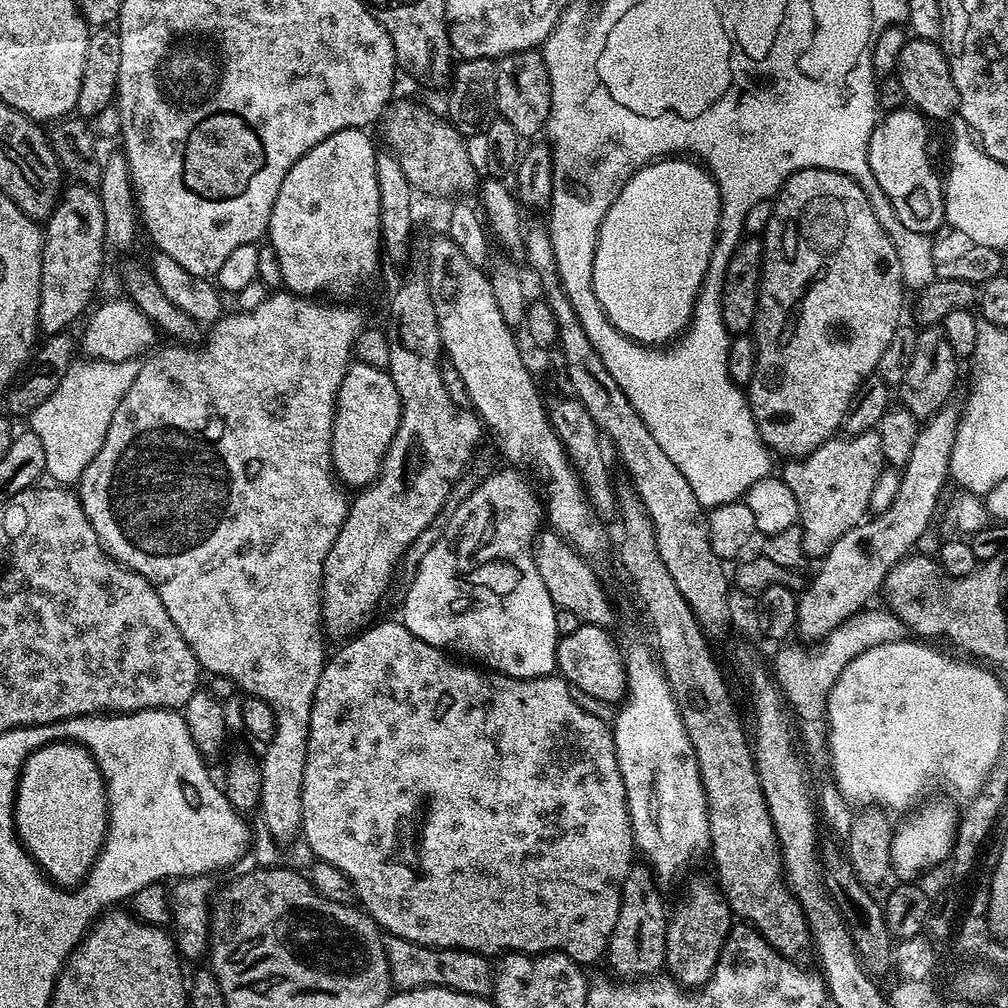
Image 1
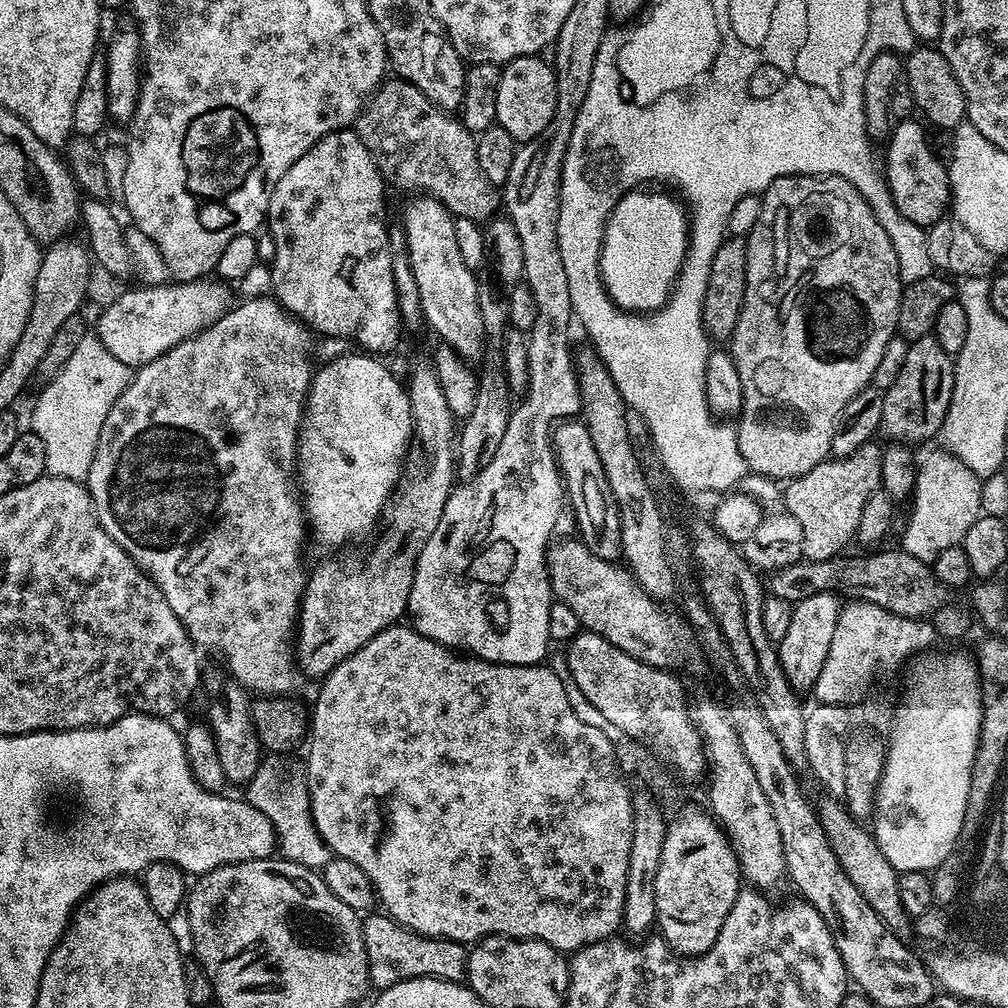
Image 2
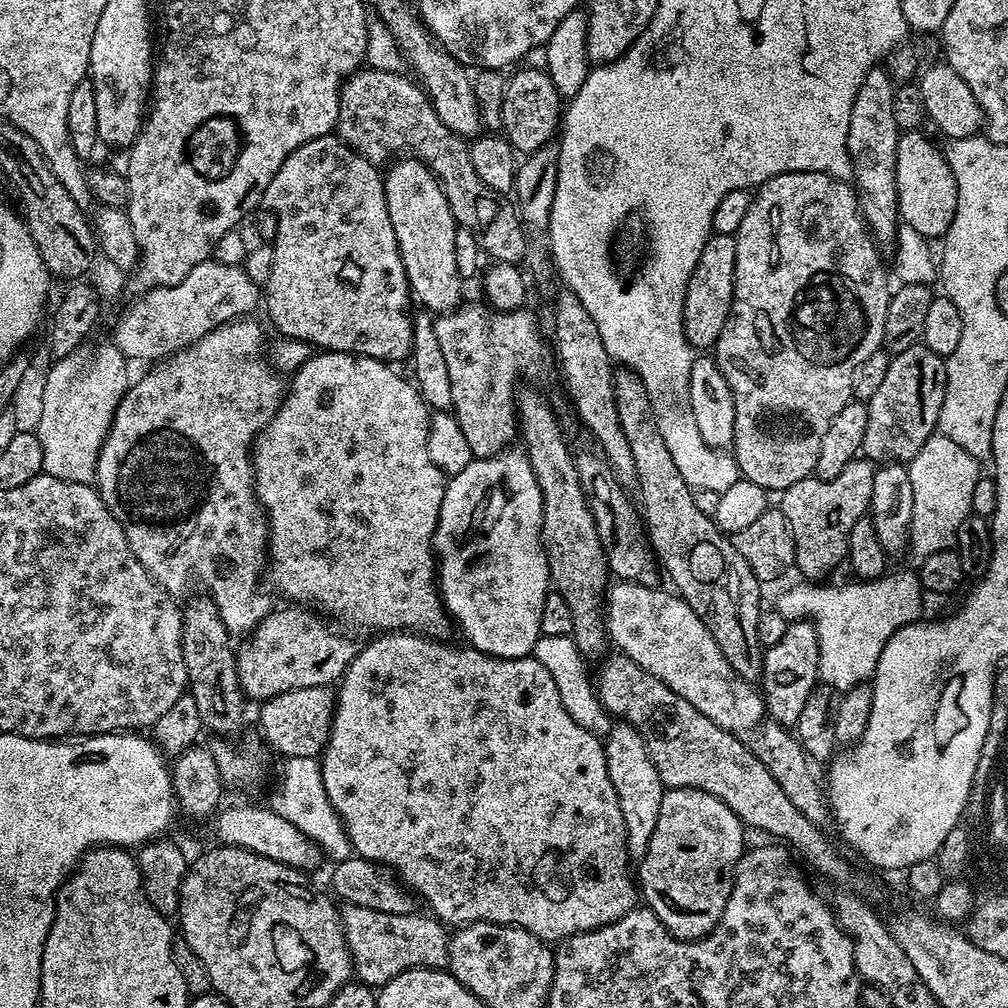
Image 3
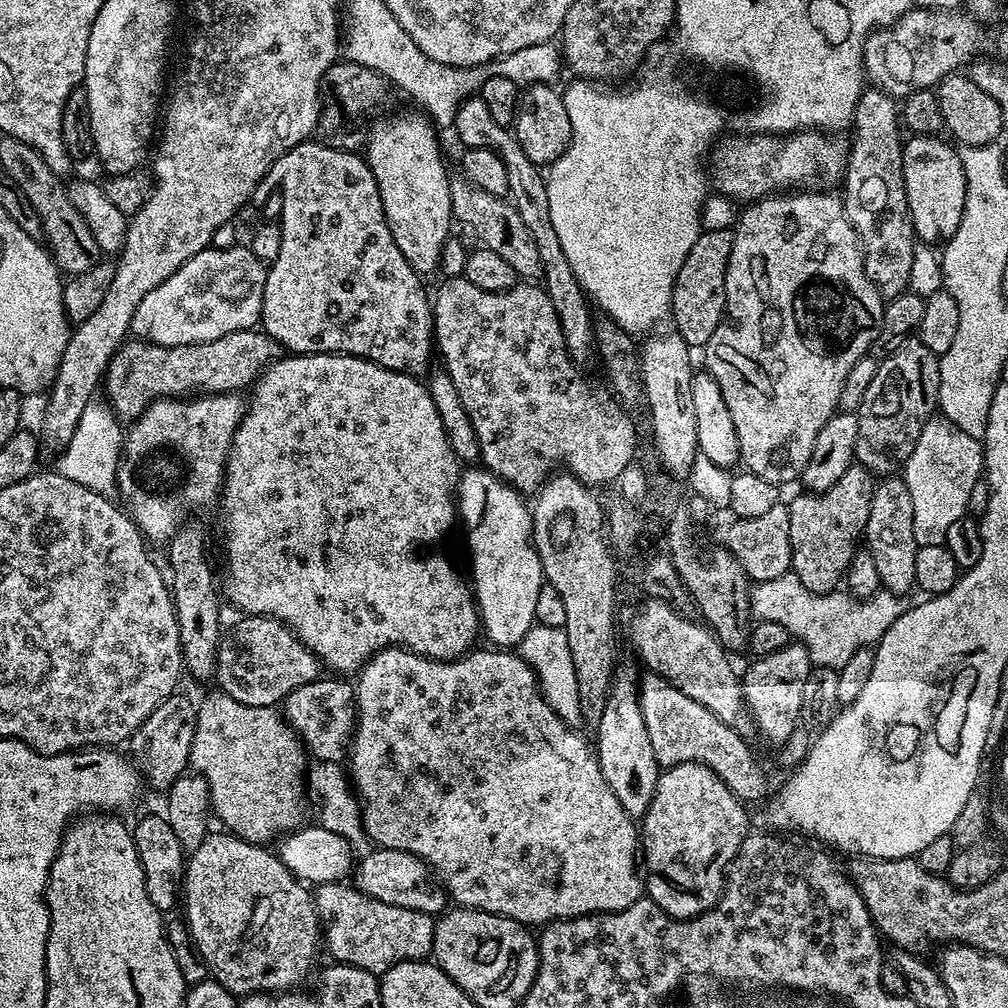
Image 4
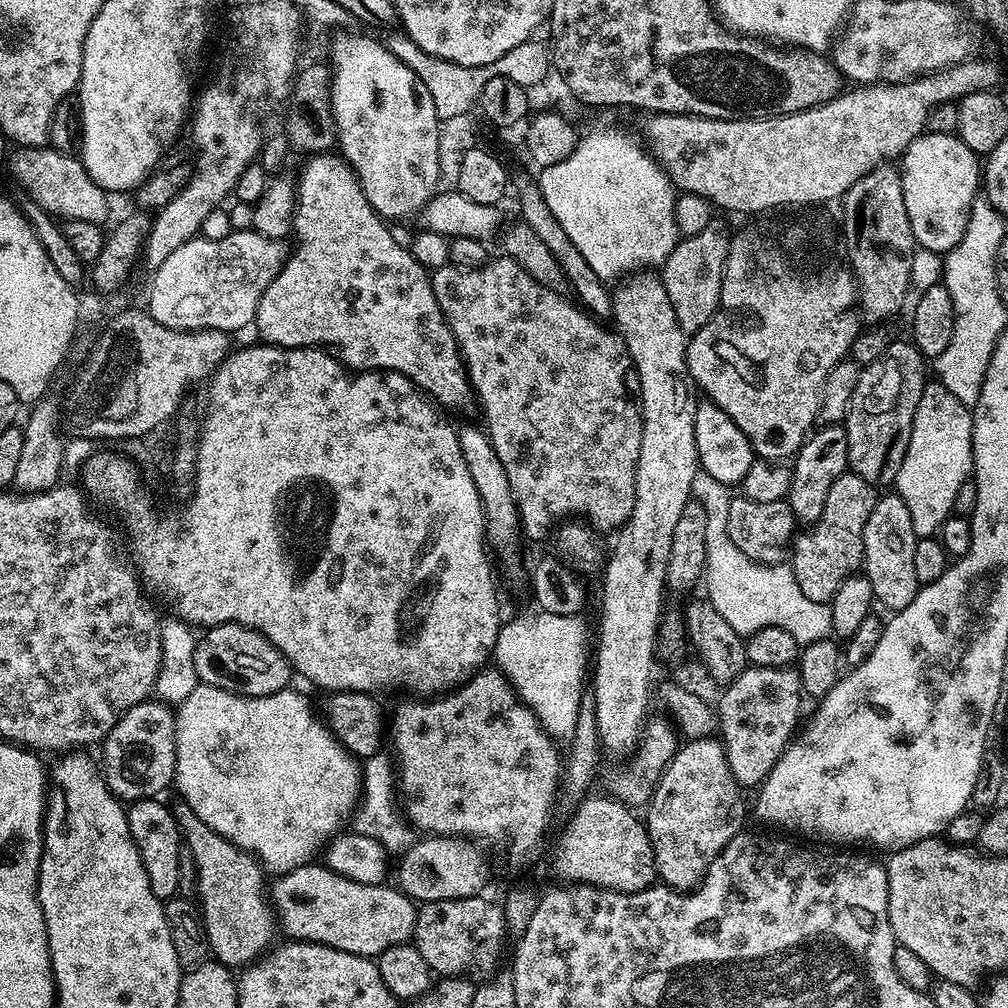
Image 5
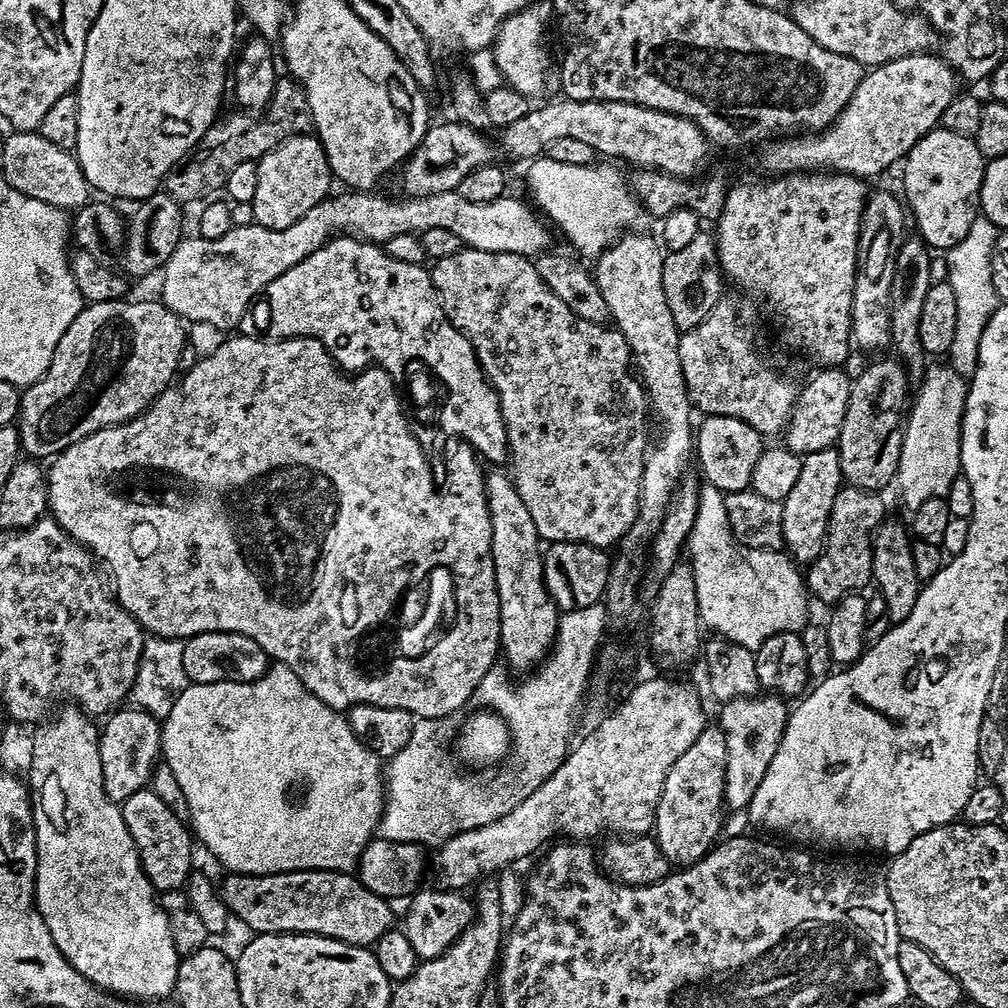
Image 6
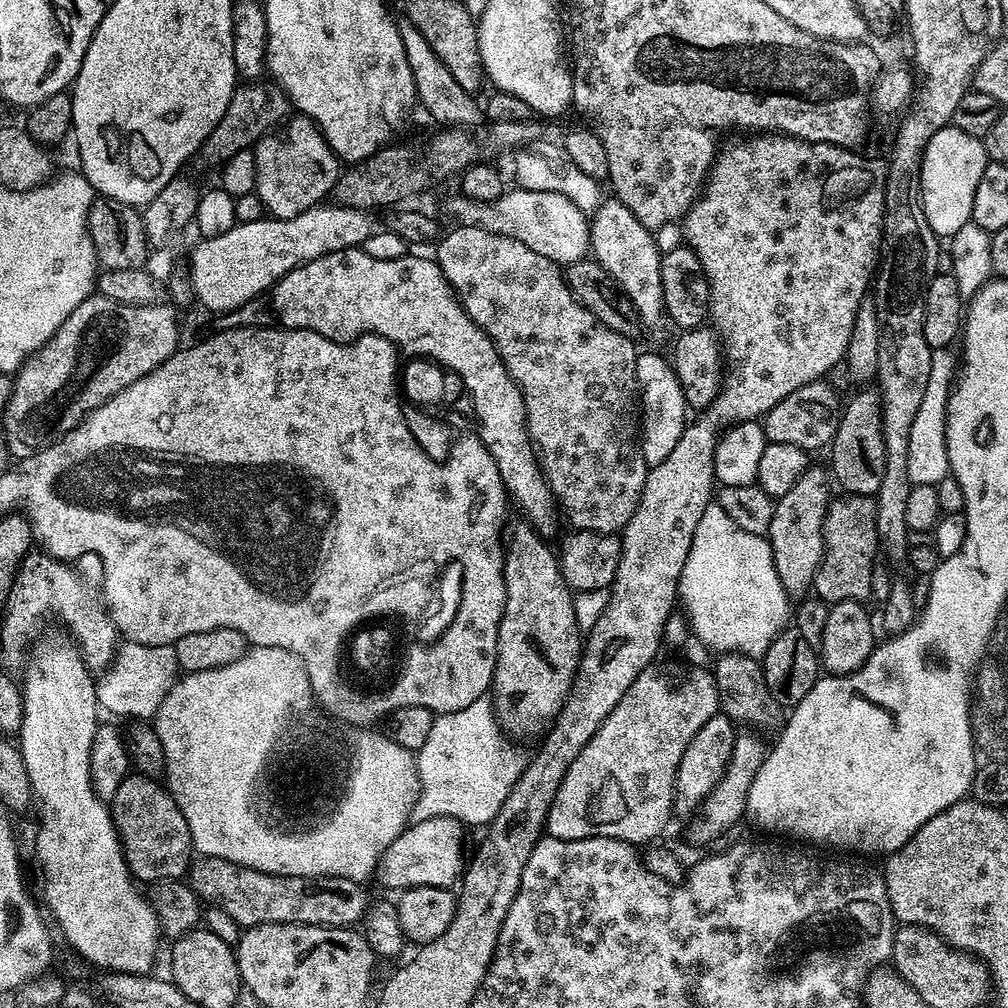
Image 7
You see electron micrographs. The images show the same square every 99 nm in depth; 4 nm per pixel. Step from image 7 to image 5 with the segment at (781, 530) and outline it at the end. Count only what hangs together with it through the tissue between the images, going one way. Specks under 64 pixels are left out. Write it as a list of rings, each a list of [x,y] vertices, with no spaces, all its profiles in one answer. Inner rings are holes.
[[[843,423],[817,427],[796,452],[790,467],[792,488],[788,491],[786,501],[792,508],[795,519],[801,525],[811,526],[815,520],[822,518],[822,510],[826,506],[826,494],[830,494],[830,486],[834,486],[834,482],[843,472],[849,471],[848,443]]]

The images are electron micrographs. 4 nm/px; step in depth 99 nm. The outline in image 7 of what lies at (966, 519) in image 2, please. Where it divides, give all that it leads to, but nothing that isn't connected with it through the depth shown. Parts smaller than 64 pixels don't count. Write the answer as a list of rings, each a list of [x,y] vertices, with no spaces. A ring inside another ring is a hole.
[[[938,347],[931,352],[930,377],[927,382],[926,394],[911,426],[907,444],[907,474],[913,485],[936,485],[949,475],[950,466],[948,447],[945,444],[945,426],[948,421],[948,394],[951,382],[958,368],[958,356],[952,348]]]

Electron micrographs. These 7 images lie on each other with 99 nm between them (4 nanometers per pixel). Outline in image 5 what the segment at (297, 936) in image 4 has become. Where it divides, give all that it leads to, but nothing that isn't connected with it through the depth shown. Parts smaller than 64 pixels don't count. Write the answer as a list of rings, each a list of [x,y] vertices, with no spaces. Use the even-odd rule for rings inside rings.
[[[177,804],[174,815],[182,840],[196,863],[194,892],[200,895],[198,911],[204,921],[204,933],[211,955],[230,970],[255,964],[273,947],[272,935],[278,932],[278,917],[266,891],[266,880],[264,884],[265,869],[256,857],[222,838],[218,830],[210,830],[210,826],[206,826],[206,822],[202,822],[202,818],[198,818],[188,804]]]

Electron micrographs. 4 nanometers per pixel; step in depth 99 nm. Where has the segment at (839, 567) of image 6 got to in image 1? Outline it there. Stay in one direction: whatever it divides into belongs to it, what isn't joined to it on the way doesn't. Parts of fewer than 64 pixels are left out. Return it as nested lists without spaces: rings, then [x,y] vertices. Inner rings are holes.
[[[875,430],[840,439],[833,438],[825,444],[820,444],[818,450],[814,450],[808,456],[789,459],[782,472],[782,479],[797,499],[798,525],[802,531],[804,554],[808,558],[823,558],[830,546],[834,546],[834,542],[838,542],[838,538],[846,534],[846,530],[858,526],[860,521],[869,515],[870,493],[874,490],[874,482],[878,482],[878,474],[886,466],[882,454],[882,438],[878,438]]]

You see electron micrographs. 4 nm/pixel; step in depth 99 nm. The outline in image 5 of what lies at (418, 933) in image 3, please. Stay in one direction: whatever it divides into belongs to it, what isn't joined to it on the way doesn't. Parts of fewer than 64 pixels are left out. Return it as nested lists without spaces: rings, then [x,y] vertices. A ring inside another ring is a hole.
[[[313,862],[304,864],[301,868],[295,868],[289,872],[283,873],[279,878],[273,879],[270,884],[270,903],[278,917],[279,927],[282,932],[285,932],[285,937],[291,938],[296,942],[306,944],[325,944],[334,950],[342,950],[346,954],[358,954],[359,956],[367,956],[369,958],[379,958],[386,950],[390,950],[390,946],[398,946],[399,944],[409,943],[413,939],[416,931],[416,914],[418,911],[417,905],[409,900],[399,888],[389,886],[387,883],[382,884],[363,884],[362,882],[354,882],[350,878],[346,878],[342,874],[338,874],[334,870],[330,870],[323,863]]]

